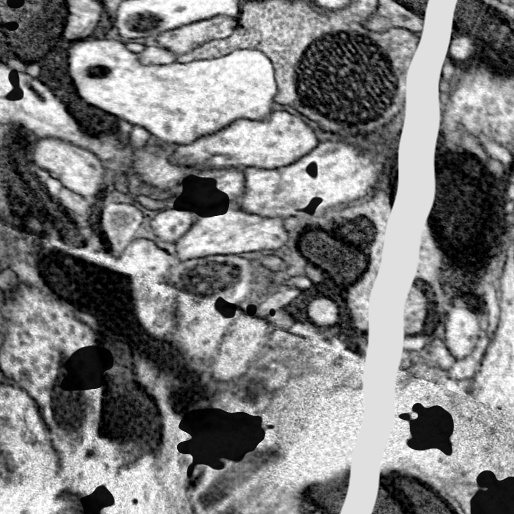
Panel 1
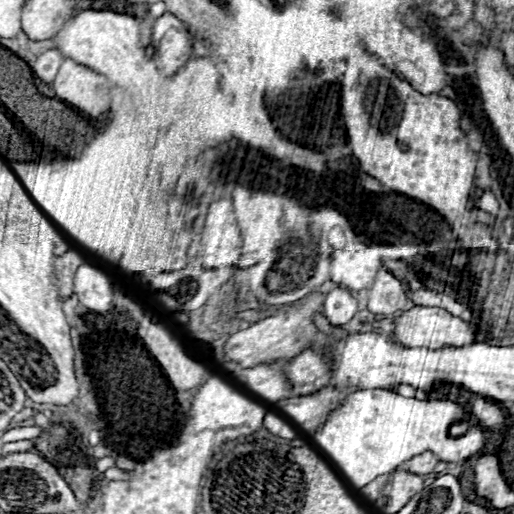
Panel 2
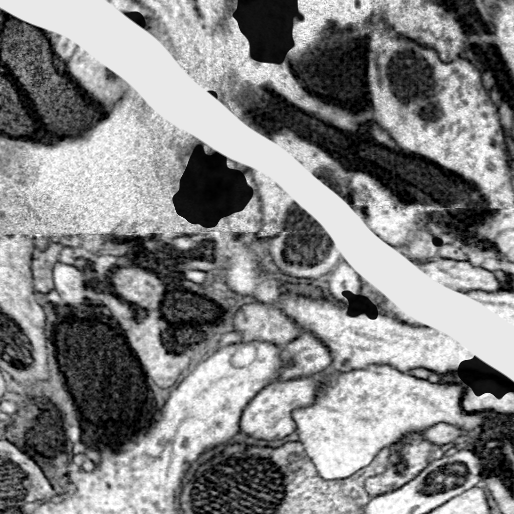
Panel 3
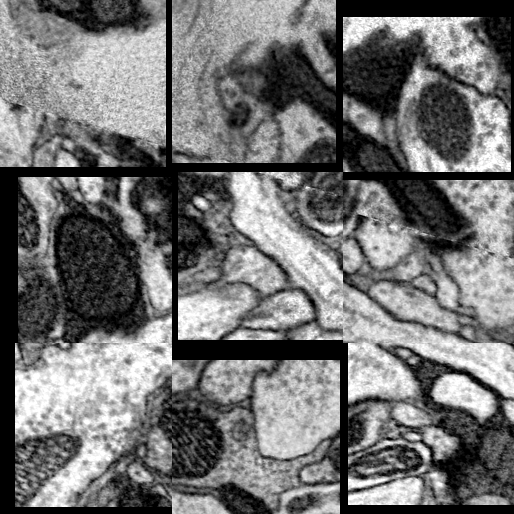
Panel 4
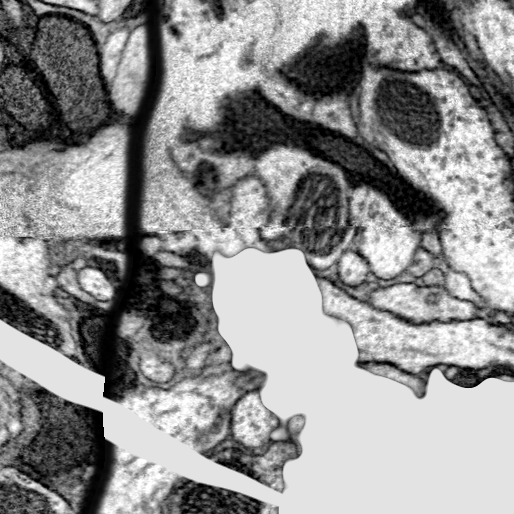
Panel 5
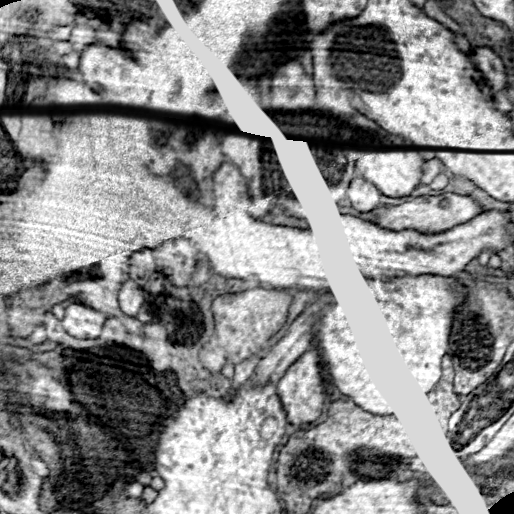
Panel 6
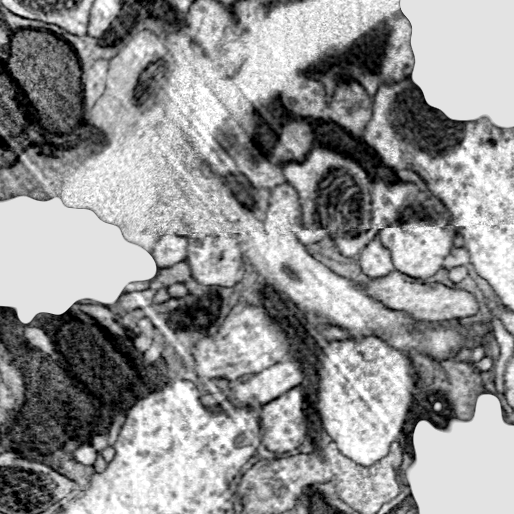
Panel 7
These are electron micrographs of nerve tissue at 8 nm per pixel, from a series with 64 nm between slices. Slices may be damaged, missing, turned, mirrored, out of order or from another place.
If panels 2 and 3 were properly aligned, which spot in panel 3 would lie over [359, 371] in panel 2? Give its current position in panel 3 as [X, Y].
[366, 353]

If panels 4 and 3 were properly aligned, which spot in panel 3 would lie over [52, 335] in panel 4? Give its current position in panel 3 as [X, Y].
[66, 445]

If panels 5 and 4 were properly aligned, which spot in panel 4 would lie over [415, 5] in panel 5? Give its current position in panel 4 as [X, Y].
[483, 23]

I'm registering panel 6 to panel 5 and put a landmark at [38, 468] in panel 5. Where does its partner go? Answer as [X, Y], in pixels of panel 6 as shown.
[89, 498]

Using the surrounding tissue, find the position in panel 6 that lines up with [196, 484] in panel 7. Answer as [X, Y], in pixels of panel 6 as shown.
[242, 484]

